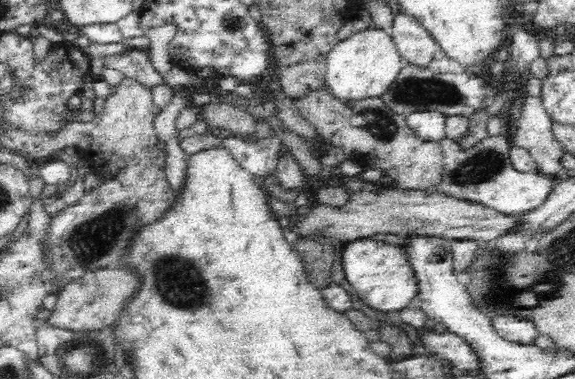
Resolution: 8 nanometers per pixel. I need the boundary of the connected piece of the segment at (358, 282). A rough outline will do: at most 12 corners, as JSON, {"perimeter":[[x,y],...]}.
{"perimeter":[[400,246],[340,248],[350,288],[380,312],[414,306],[420,284]]}

